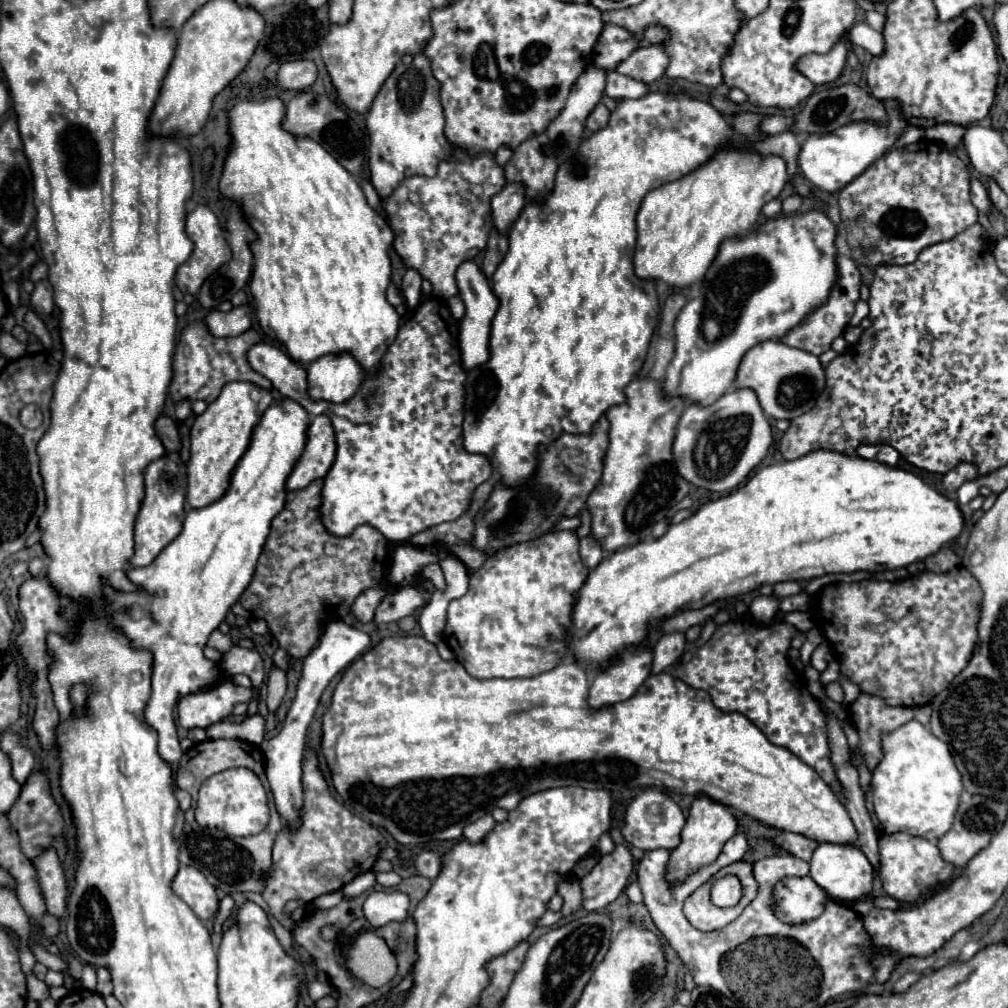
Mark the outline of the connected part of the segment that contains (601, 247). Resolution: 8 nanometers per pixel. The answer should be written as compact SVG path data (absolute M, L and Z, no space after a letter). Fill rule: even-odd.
M647 93L641 99L623 99L617 101L617 109L611 113L611 119L607 123L607 127L595 131L591 137L585 137L579 147L577 147L577 157L573 157L571 165L561 163L557 169L557 177L555 177L555 187L551 193L541 195L539 199L527 203L527 207L521 211L521 215L517 217L517 221L511 225L509 229L509 251L503 257L503 261L499 263L497 271L493 273L495 279L493 281L493 291L499 297L501 305L493 317L493 325L491 325L491 341L489 341L489 351L491 357L485 365L469 371L467 375L467 395L465 395L465 421L463 421L463 443L465 449L469 453L481 453L487 455L491 459L493 469L497 469L501 473L501 483L507 487L517 487L517 485L525 485L537 467L537 447L543 443L551 443L555 441L557 435L563 433L589 433L593 423L597 423L597 419L615 403L623 403L623 389L637 377L645 355L647 355L647 347L649 341L653 337L655 325L659 321L659 299L657 299L657 289L655 289L655 281L649 279L639 279L633 271L633 249L635 249L635 215L639 211L639 205L643 201L643 197L669 181L675 181L687 173L691 173L693 169L697 169L699 165L703 165L719 147L727 145L731 139L733 143L741 143L741 137L731 137L733 131L729 127L729 123L723 119L723 115L707 101L697 101L689 95L671 95L671 93ZM655 119L657 125L653 127L649 121ZM551 379L591 379L591 387L587 383L587 387L575 389L575 381L569 381L569 397L565 399L563 395L551 395Z

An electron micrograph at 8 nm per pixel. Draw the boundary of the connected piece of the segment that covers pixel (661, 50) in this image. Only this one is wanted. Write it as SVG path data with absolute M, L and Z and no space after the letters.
M653 45L633 51L631 57L627 57L615 67L615 71L641 79L645 83L653 83L659 77L663 77L667 65L669 65L669 57L665 53L665 45Z

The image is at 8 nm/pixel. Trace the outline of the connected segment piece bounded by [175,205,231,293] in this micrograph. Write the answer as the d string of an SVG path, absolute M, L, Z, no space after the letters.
M199 205L195 211L189 213L189 233L187 237L195 243L191 257L177 269L175 275L175 283L183 293L197 293L199 287L203 285L203 281L215 271L219 269L219 265L225 265L231 259L231 249L223 237L223 231L219 227L219 221L215 217L215 213L209 207Z

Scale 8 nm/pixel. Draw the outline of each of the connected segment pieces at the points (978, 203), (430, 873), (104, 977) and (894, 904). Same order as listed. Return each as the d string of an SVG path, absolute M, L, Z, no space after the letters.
M971 175L971 201L973 201L973 205L981 211L981 213L989 213L993 207L991 207L991 201L989 201L989 197L987 197L987 191L985 191L985 187L983 187L983 183L979 181L979 179L975 179L973 175Z
M423 851L415 857L413 861L417 873L421 877L427 877L427 879L435 879L441 871L441 855L439 853L433 853L433 851Z
M103 967L97 969L97 993L101 997L107 997L107 995L111 995L111 991L113 991L113 985L111 985L109 971L103 969Z
M871 897L871 901L873 901L877 907L881 907L881 909L891 909L891 911L897 911L897 909L903 907L903 905L901 905L897 899L893 899L893 897Z

